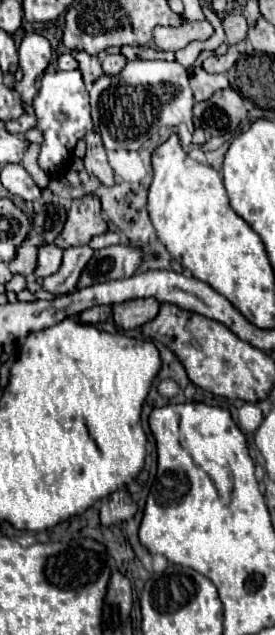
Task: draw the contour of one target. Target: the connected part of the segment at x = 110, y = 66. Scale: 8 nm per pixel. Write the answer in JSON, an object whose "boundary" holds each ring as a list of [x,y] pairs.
{"boundary":[[[106,54],[104,58],[102,58],[102,70],[104,70],[104,74],[120,74],[122,72],[122,68],[126,66],[126,58],[122,56],[122,54]]]}

